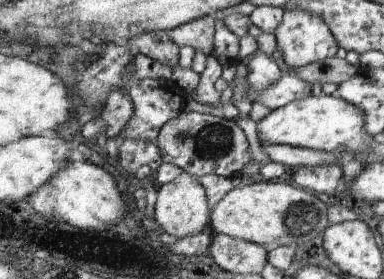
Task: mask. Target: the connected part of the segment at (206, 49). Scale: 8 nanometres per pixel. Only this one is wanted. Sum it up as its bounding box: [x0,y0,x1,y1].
[168,17,216,56]

